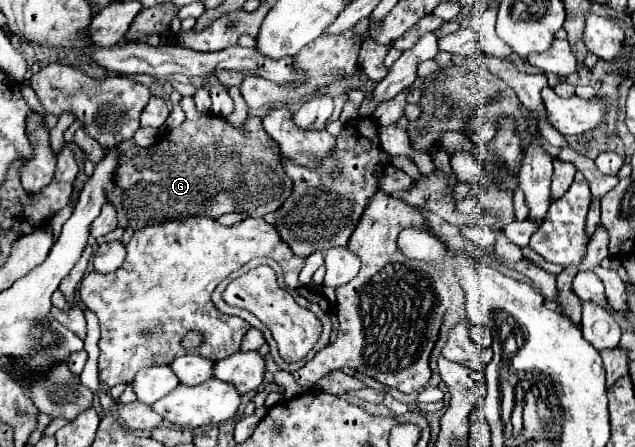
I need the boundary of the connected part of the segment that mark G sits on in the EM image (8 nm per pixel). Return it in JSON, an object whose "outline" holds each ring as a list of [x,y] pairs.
{"outline":[[[182,97],[180,107],[186,113],[186,121],[180,127],[166,131],[166,135],[162,135],[154,145],[138,147],[134,139],[120,145],[122,157],[116,171],[116,191],[108,197],[118,211],[120,227],[140,229],[162,219],[186,215],[204,215],[218,219],[220,215],[232,211],[246,211],[250,217],[264,217],[266,213],[276,211],[292,195],[292,179],[286,177],[278,145],[270,139],[270,135],[266,135],[258,117],[248,117],[244,131],[240,131],[220,117],[200,113],[192,97]]]}

